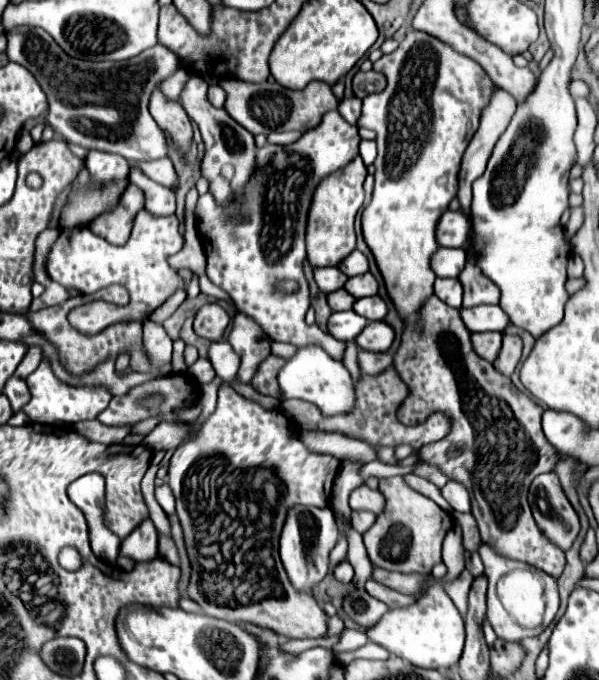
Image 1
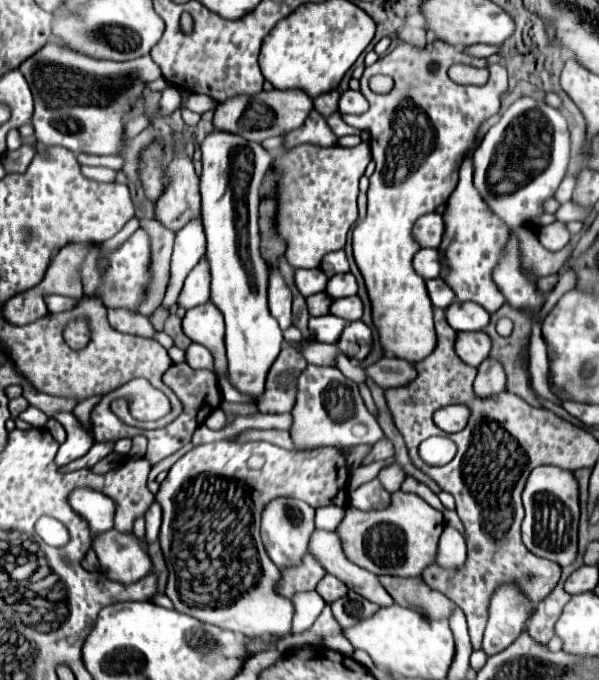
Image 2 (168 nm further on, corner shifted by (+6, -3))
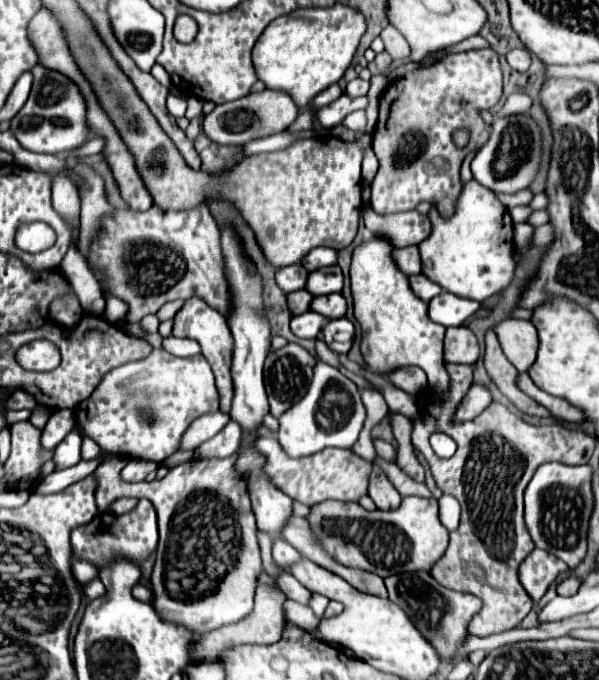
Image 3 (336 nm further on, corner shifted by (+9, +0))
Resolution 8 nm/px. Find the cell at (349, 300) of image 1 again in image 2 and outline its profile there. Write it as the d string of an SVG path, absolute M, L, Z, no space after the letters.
M312 294L310 298L306 298L306 306L308 306L312 316L324 316L324 314L328 314L330 302L332 300L326 294Z

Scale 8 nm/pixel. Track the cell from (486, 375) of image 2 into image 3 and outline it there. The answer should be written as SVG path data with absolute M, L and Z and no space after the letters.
M473 383L469 387L467 395L461 399L455 415L459 421L475 419L475 415L479 415L489 403L491 403L491 391L481 383Z

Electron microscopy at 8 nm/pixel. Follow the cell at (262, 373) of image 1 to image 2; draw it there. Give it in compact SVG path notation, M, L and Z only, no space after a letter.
M284 346L276 362L272 364L266 380L266 392L258 398L258 410L262 414L290 412L296 402L298 374L308 366L302 352L294 346Z

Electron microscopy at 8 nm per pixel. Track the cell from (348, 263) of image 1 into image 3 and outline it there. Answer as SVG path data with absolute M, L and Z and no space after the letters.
M317 247L315 251L311 251L311 255L307 255L307 259L303 259L303 267L307 267L307 271L317 271L323 267L331 267L337 263L337 251L331 247Z

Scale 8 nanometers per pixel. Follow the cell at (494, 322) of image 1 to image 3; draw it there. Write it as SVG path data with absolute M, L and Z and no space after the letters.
M441 293L429 301L429 317L443 327L461 327L469 317L479 311L481 303L475 303L453 293Z

